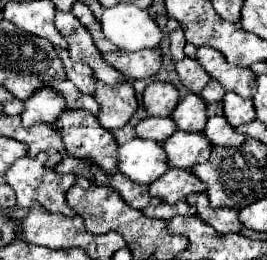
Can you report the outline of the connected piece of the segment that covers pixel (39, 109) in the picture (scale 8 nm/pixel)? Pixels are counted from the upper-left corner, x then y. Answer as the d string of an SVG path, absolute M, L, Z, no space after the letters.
M50 87L36 91L26 101L26 111L22 113L22 125L32 127L36 123L54 123L58 115L66 109L64 97Z

